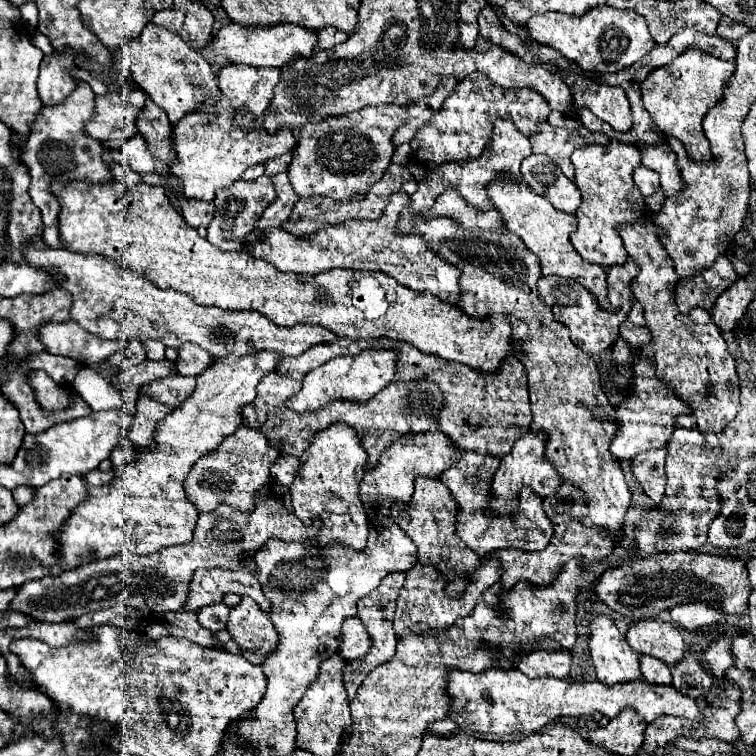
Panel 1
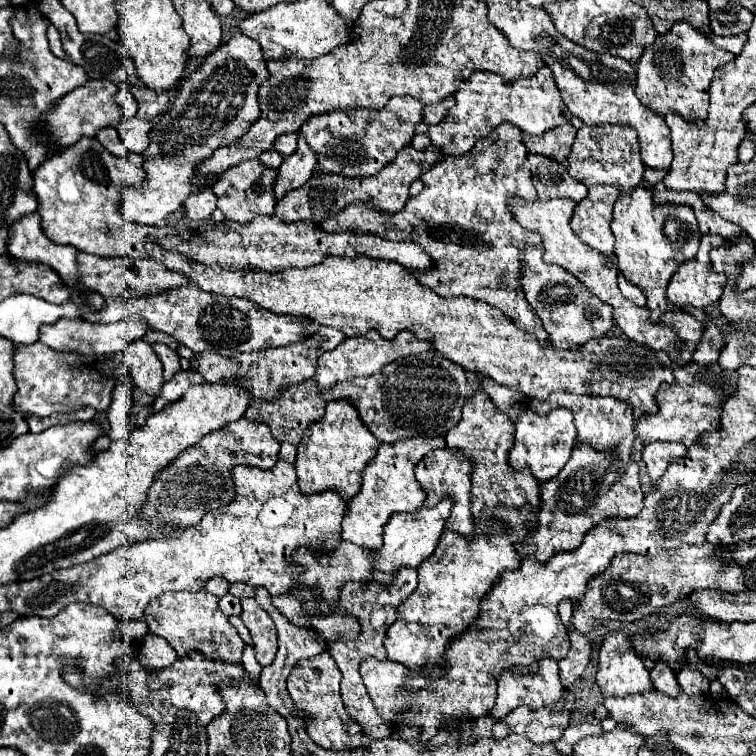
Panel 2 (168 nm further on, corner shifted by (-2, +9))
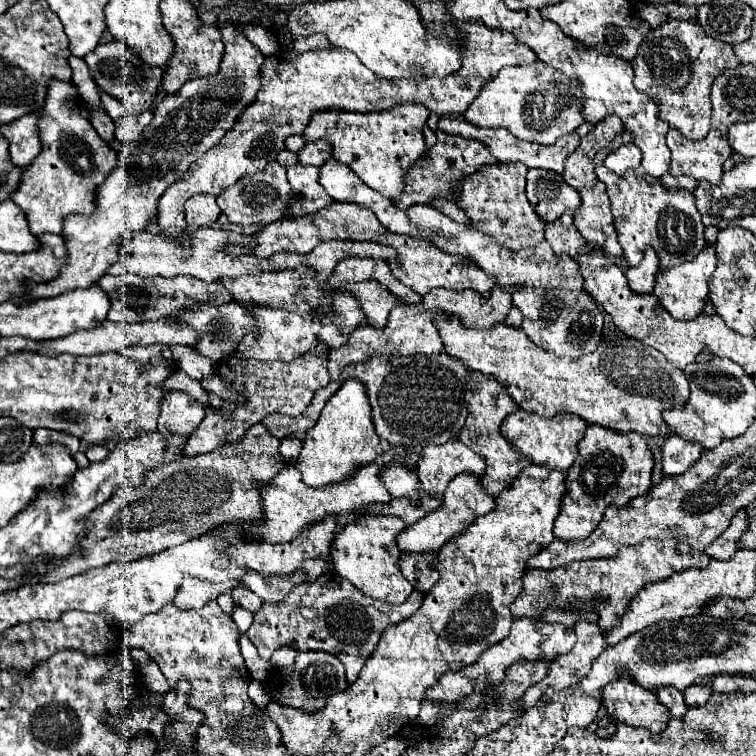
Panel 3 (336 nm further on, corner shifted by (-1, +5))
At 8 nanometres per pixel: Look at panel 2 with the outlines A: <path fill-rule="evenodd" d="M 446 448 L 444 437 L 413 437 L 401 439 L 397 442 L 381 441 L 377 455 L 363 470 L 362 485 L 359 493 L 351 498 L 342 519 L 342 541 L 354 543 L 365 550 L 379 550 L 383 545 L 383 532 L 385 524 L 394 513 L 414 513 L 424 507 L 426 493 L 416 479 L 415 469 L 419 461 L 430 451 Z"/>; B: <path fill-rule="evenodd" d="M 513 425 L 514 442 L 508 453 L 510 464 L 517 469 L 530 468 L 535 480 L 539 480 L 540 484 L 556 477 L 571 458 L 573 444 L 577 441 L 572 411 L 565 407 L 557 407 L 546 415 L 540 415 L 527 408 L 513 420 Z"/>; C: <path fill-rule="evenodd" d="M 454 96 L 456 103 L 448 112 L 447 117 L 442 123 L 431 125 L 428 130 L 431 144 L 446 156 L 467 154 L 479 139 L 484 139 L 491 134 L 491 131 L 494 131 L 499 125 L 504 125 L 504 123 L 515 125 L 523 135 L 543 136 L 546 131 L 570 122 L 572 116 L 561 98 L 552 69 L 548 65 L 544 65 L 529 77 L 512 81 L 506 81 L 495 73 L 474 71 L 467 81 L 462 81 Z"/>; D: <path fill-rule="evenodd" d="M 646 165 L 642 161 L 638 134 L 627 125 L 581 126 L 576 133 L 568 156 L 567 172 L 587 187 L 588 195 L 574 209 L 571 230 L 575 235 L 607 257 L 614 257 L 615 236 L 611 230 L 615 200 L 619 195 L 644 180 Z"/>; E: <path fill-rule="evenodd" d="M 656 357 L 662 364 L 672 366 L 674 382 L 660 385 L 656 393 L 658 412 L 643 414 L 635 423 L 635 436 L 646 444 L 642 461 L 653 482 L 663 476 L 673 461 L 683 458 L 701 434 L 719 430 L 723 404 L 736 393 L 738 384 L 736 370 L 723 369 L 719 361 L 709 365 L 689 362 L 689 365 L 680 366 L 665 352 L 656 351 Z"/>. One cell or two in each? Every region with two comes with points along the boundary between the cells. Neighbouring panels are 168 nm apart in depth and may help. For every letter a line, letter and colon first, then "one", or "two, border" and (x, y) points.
A: one
B: one
C: one
D: one
E: two, border (646, 444), (651, 441), (678, 441), (688, 447)

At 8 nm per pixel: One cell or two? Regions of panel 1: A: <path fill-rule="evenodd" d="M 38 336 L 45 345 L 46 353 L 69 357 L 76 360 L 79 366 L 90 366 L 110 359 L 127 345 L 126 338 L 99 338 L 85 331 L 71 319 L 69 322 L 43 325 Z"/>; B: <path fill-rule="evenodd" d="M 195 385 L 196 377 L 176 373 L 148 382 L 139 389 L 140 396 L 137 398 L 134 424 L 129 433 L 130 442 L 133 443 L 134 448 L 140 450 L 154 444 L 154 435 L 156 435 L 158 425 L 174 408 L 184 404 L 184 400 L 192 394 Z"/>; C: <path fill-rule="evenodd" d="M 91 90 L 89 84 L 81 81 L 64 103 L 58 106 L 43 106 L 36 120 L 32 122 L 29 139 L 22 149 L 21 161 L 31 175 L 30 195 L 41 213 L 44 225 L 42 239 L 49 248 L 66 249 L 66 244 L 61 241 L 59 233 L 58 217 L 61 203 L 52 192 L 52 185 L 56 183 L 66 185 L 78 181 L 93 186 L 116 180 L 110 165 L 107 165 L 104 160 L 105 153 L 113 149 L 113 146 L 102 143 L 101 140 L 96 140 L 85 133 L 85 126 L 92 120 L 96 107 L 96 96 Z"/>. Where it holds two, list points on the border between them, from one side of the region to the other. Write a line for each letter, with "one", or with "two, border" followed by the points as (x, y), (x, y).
A: one
B: two, border (140, 393), (143, 392), (154, 399), (174, 407)
C: one

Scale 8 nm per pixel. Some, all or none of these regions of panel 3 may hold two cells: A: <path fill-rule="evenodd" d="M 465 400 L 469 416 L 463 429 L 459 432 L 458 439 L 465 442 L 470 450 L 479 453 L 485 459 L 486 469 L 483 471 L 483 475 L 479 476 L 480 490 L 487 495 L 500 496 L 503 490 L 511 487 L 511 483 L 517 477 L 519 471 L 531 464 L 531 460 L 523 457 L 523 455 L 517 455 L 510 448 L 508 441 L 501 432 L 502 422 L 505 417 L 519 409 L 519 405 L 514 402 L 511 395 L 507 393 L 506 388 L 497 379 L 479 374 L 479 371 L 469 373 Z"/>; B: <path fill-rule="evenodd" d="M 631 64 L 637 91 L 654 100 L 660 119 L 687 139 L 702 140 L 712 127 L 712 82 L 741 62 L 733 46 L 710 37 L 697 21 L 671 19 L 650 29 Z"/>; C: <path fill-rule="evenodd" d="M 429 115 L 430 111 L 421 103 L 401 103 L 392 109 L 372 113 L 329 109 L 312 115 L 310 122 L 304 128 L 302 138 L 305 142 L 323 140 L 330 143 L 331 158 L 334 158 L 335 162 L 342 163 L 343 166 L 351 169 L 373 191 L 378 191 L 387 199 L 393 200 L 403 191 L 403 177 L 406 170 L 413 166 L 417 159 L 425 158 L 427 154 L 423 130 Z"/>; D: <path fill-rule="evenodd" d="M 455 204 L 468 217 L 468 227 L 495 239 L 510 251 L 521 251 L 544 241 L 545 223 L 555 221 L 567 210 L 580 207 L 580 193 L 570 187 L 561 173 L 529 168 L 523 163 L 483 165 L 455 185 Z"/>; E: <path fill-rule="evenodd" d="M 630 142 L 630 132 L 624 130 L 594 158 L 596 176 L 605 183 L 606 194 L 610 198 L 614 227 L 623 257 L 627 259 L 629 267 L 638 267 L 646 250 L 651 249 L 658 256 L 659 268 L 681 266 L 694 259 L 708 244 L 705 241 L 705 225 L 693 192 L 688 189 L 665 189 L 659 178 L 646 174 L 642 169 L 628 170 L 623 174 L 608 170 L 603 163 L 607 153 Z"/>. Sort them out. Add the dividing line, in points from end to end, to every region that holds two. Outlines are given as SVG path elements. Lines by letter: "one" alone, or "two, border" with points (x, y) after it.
A: one
B: one
C: one
D: two, border (529, 168), (526, 173), (525, 194), (535, 212), (545, 222)
E: one

